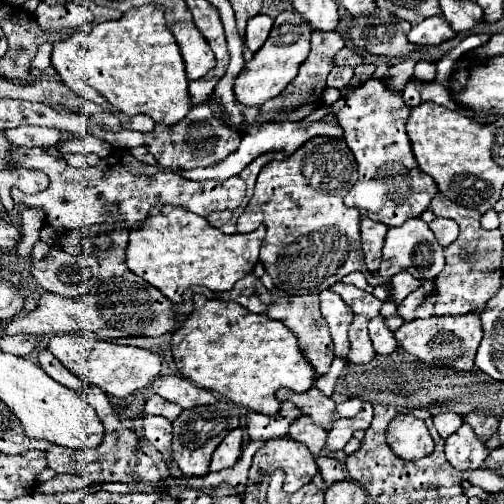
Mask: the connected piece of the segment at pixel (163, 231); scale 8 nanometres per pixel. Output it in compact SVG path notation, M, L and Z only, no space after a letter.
M158 206L144 222L144 226L140 230L132 230L130 232L130 244L128 244L128 268L142 276L148 284L152 284L154 288L158 288L168 300L172 300L174 304L182 302L182 294L184 290L188 290L190 286L206 286L214 292L224 292L224 290L232 290L232 286L244 278L246 274L252 274L256 262L258 262L258 254L260 254L260 246L266 234L266 226L258 226L254 232L248 234L222 234L220 230L216 230L214 226L210 226L206 222L206 218L196 216L180 206Z

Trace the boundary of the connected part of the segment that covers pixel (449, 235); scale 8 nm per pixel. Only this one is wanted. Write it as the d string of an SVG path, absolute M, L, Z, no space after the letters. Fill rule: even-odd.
M434 218L430 222L430 228L442 246L448 246L458 238L458 224L450 218Z

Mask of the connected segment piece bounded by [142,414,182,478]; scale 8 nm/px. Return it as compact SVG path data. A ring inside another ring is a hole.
M144 416L142 418L142 432L144 432L144 438L148 442L152 442L156 446L156 450L162 452L164 460L168 462L168 470L172 476L176 478L182 478L180 470L172 464L172 458L170 458L170 440L172 440L172 422L168 422L166 418L160 418L160 416Z

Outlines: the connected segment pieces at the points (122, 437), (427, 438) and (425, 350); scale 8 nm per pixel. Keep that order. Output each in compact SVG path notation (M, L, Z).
M88 386L84 390L84 398L90 402L90 406L96 410L98 418L104 424L104 442L100 442L100 446L96 450L72 450L72 448L62 448L62 446L52 446L46 452L48 466L52 470L56 470L58 474L88 474L96 484L136 482L136 480L158 484L160 474L158 474L158 468L154 466L154 460L140 450L138 434L134 430L128 430L122 426L110 398L98 386Z
M410 414L396 416L386 432L386 440L394 454L406 460L418 460L432 452L434 440L426 424Z
M476 312L462 314L462 316L448 316L448 318L416 318L412 322L404 322L396 332L394 338L398 346L416 358L420 364L426 366L448 366L454 370L472 370L474 356L482 340L482 322Z

